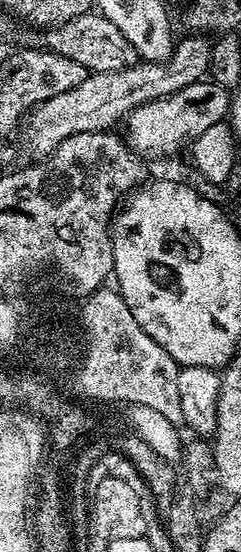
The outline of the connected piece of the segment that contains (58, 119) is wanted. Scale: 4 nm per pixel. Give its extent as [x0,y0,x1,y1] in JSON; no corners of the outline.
[20,34,211,158]

